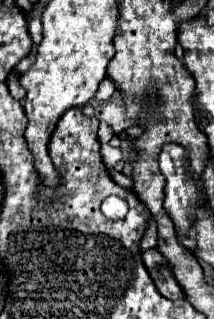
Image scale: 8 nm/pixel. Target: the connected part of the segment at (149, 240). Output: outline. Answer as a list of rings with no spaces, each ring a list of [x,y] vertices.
[[[148,221],[148,229],[140,241],[140,249],[152,249],[156,247],[156,221]]]

